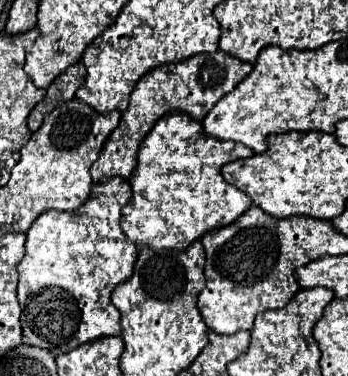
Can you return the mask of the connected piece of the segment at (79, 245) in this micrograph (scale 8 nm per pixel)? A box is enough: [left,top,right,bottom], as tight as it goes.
[17,178,137,356]

